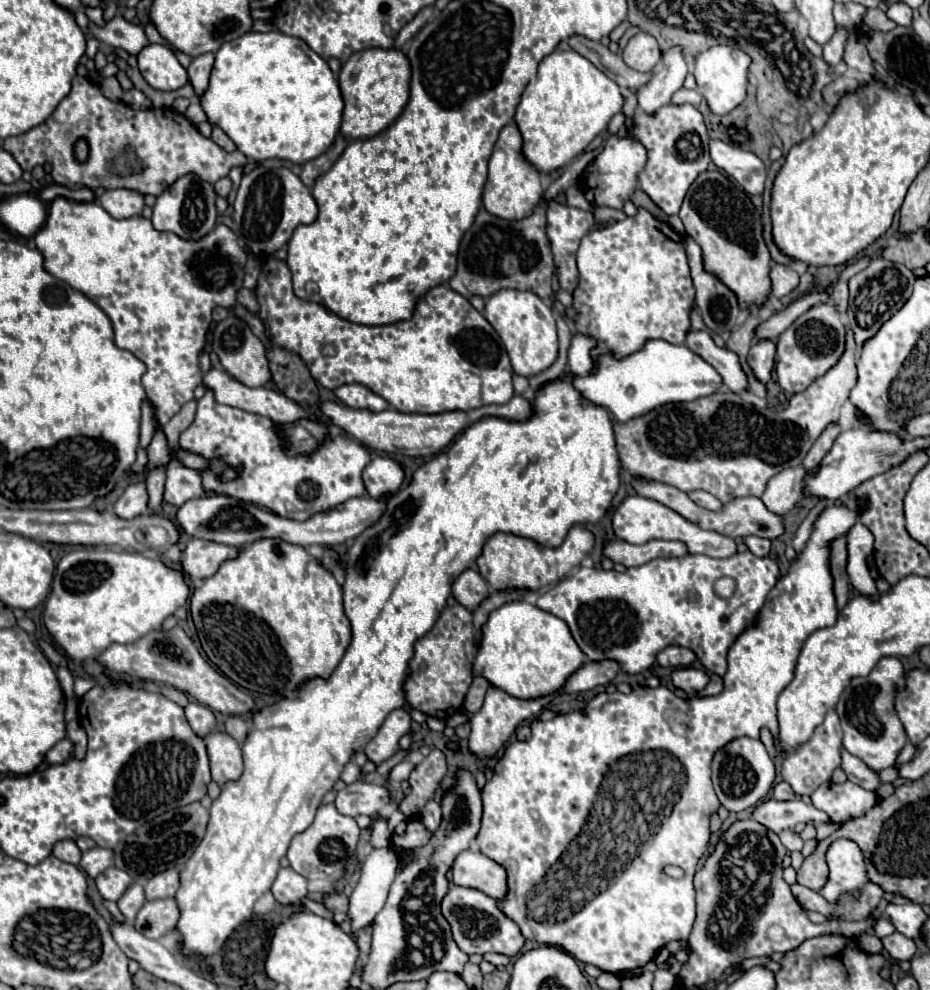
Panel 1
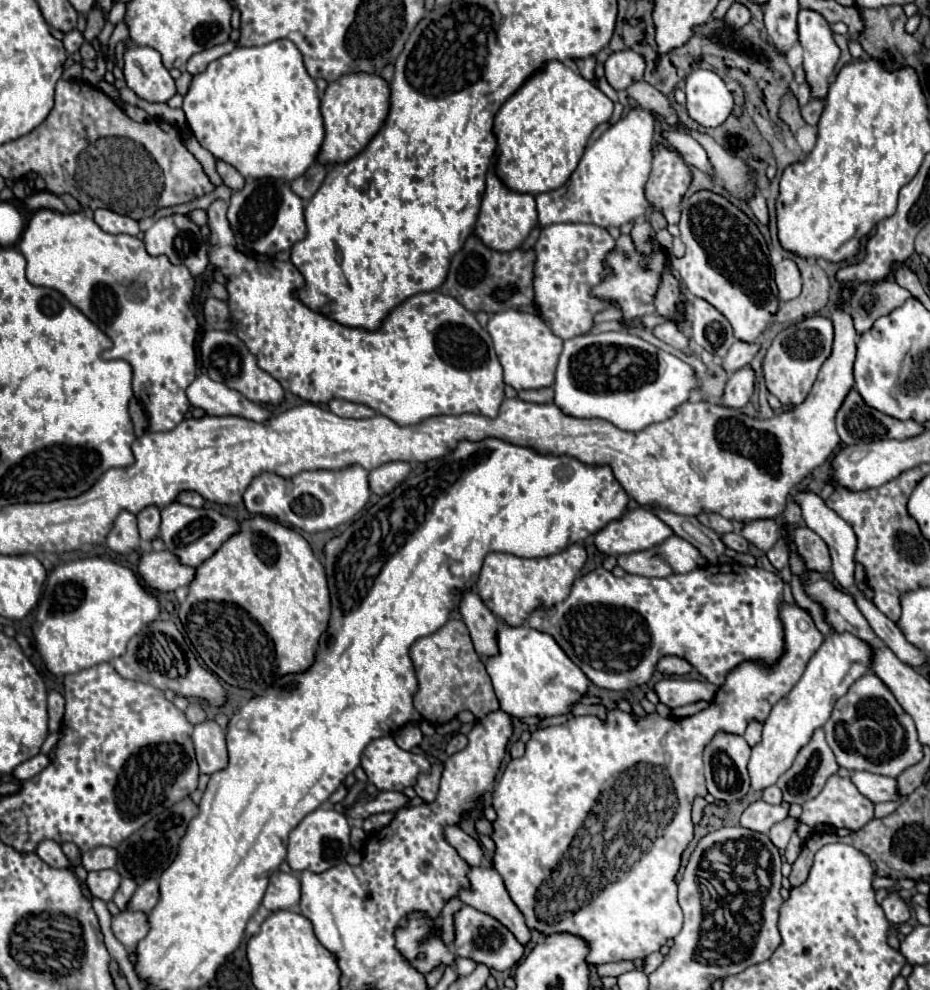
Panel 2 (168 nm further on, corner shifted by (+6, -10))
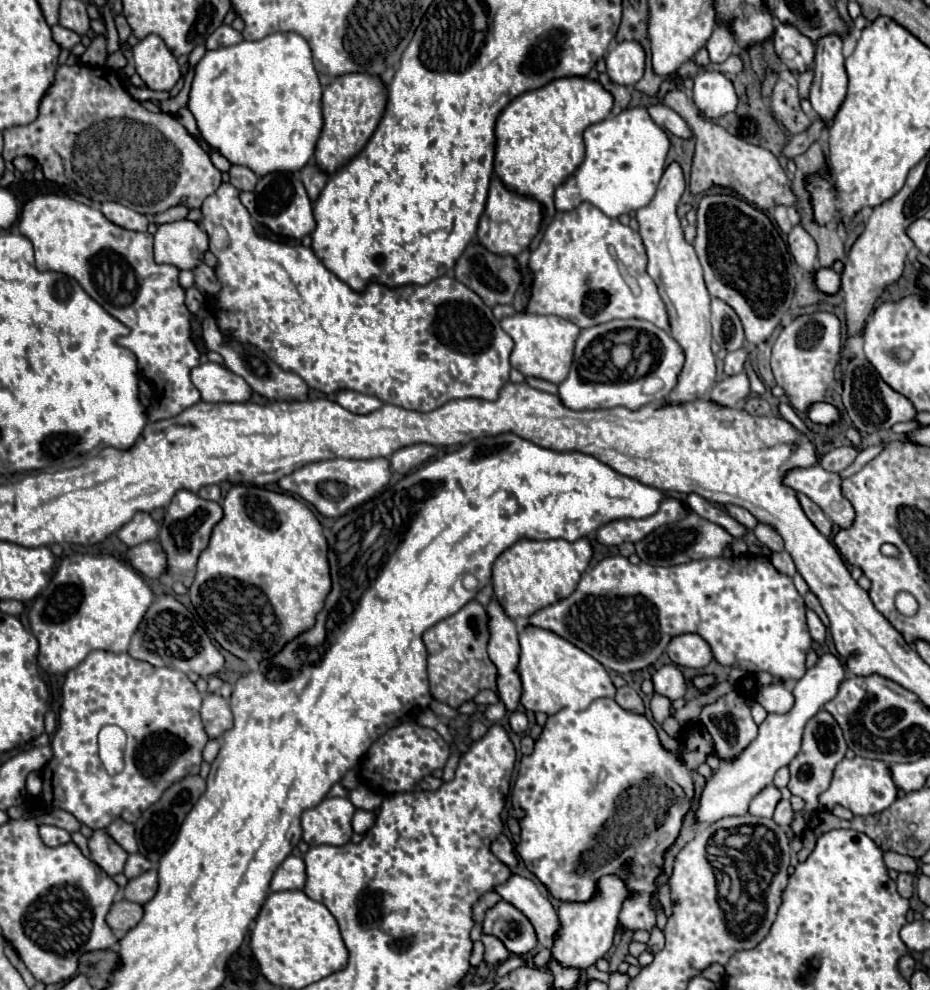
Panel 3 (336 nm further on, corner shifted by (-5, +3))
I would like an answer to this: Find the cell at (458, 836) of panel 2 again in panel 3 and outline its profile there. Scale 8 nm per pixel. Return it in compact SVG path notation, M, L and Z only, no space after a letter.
M501 834L501 836L491 844L491 852L493 852L501 862L505 862L505 864L511 866L511 868L515 868L515 866L519 864L519 858L517 858L517 854L515 854L515 848L513 848L511 840L509 840L505 834Z

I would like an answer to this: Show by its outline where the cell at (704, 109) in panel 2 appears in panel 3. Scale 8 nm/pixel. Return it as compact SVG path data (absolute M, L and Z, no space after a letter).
M701 72L695 76L693 102L705 118L721 118L737 108L737 94L731 80L721 72Z

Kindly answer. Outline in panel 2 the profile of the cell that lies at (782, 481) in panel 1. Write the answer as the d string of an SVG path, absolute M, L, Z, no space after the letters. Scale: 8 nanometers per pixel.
M756 519L756 521L750 521L748 525L744 525L744 529L740 533L742 533L742 537L746 541L750 541L752 545L756 545L762 551L768 551L776 543L776 539L780 537L776 519Z

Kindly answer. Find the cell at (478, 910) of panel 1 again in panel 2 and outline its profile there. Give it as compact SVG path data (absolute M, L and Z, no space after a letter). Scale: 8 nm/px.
M462 905L462 909L454 913L454 933L456 933L454 939L456 957L466 957L476 963L484 963L496 971L506 971L514 967L524 955L522 943L500 921L478 909L472 909L470 905Z

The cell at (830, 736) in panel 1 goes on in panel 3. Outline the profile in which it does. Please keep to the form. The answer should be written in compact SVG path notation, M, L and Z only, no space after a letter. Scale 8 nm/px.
M819 710L805 724L801 752L789 764L791 780L789 780L787 788L791 790L791 794L803 798L805 812L815 812L817 810L819 794L829 788L829 782L831 782L831 776L833 776L833 768L835 768L837 762L841 762L845 758L845 752L847 752L847 744L845 744L845 738L843 738L843 732L841 732L839 724L835 722L835 718L827 710Z

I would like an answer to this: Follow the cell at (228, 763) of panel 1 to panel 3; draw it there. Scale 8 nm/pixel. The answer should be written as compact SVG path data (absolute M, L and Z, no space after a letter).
M205 694L201 706L201 720L209 738L219 738L233 724L229 702L219 694Z

